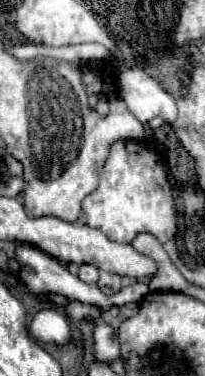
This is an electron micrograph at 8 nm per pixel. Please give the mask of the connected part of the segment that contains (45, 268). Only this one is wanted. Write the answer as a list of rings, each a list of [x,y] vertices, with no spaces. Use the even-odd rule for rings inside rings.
[[[19,245],[17,247],[17,261],[21,265],[21,281],[27,285],[27,289],[35,295],[41,295],[41,293],[59,293],[67,299],[73,299],[73,301],[79,301],[79,303],[87,303],[87,305],[93,305],[97,307],[99,311],[109,311],[111,307],[121,307],[125,303],[131,303],[131,301],[139,301],[143,299],[147,293],[149,293],[149,287],[145,283],[135,283],[135,285],[129,285],[117,293],[107,293],[107,291],[101,291],[97,285],[87,285],[83,283],[77,275],[69,273],[65,265],[61,265],[55,257],[49,257],[49,253],[33,247],[33,245]]]

